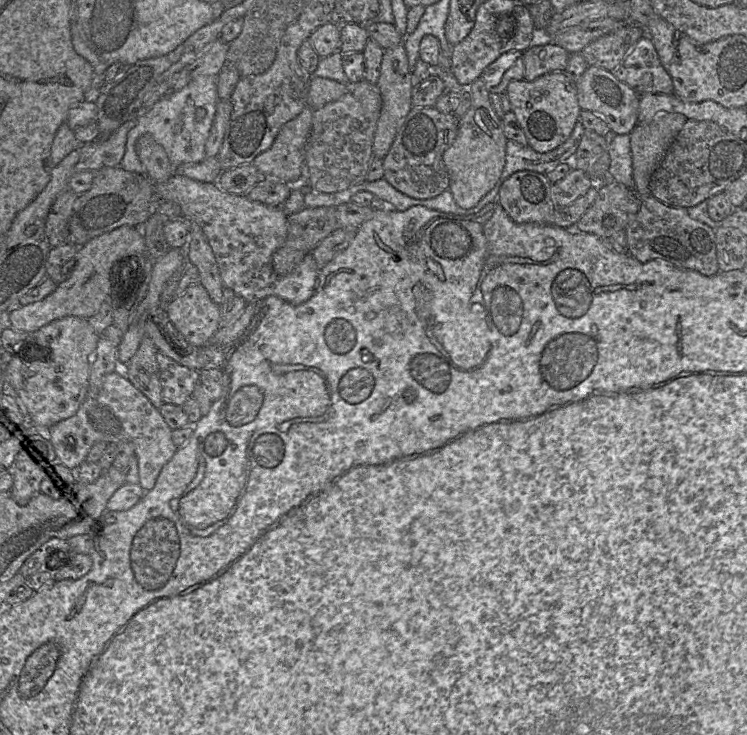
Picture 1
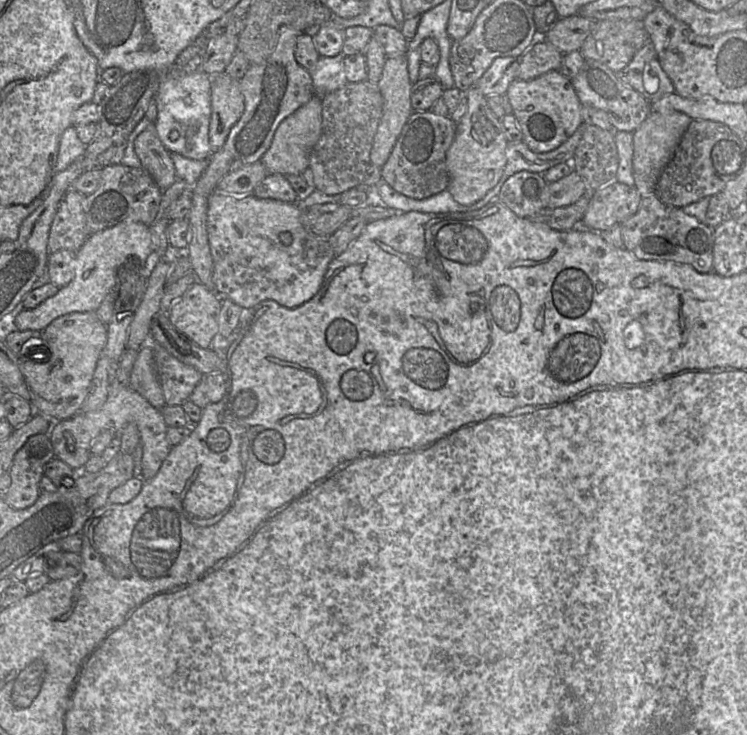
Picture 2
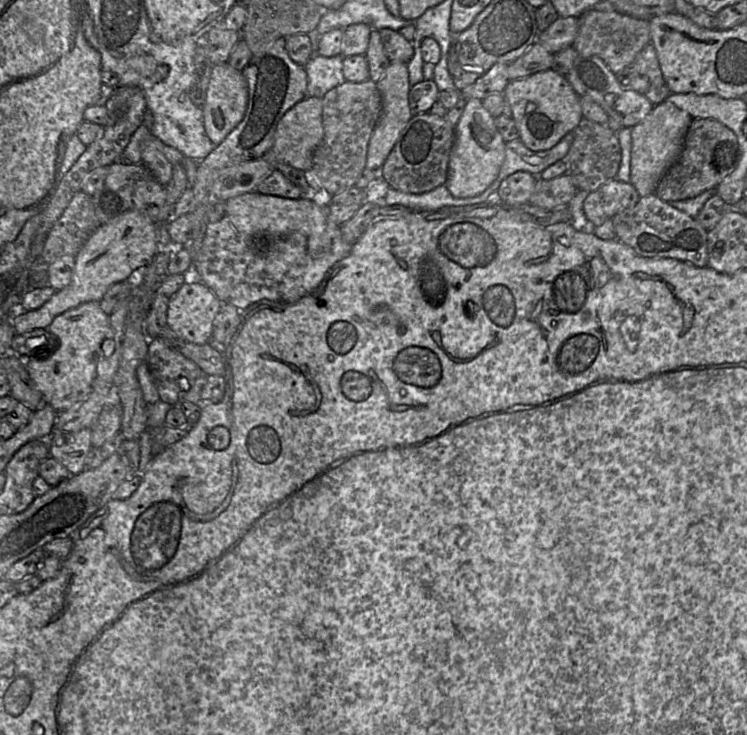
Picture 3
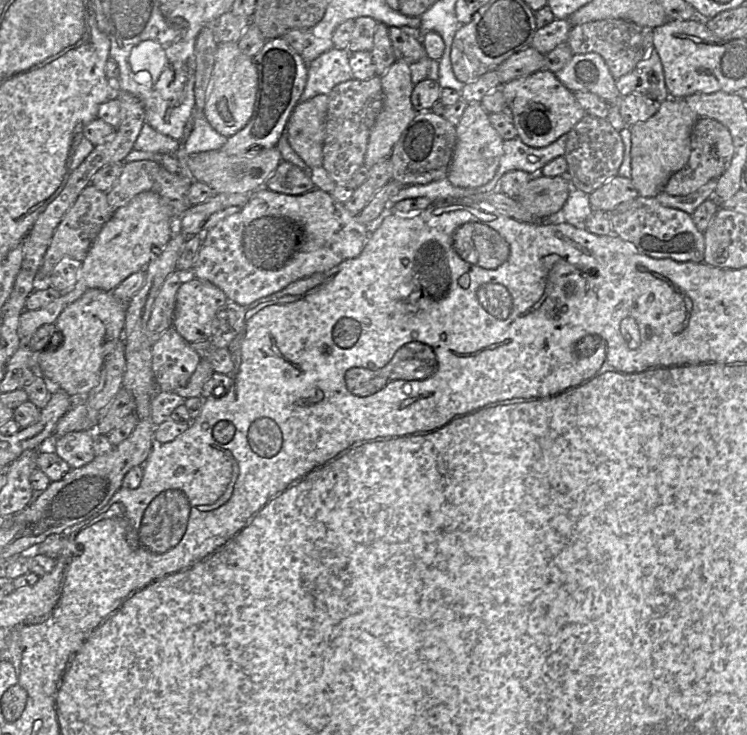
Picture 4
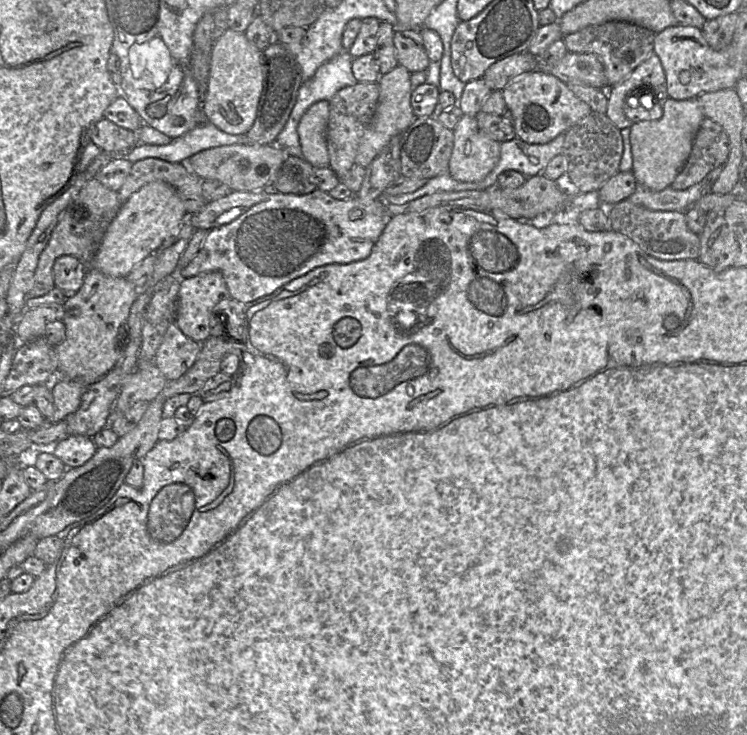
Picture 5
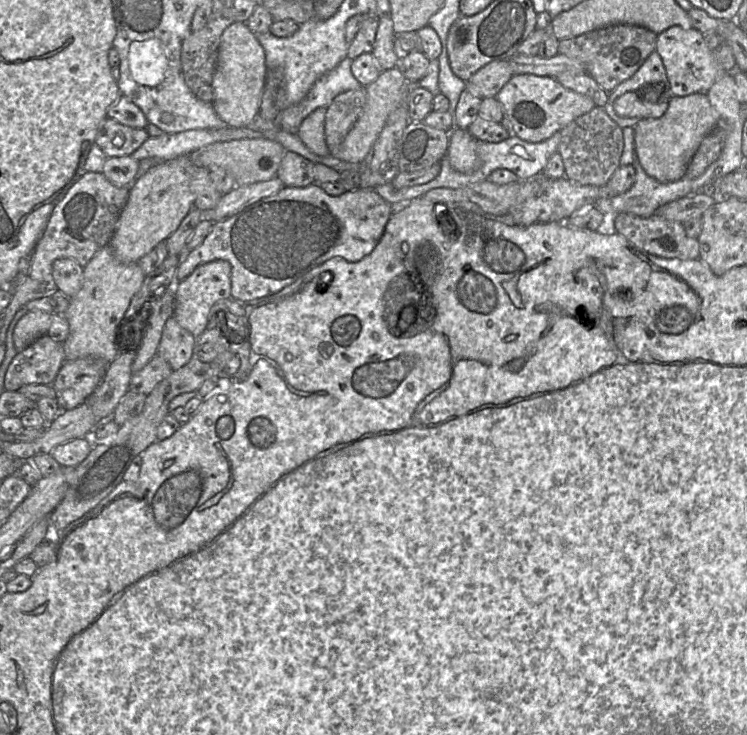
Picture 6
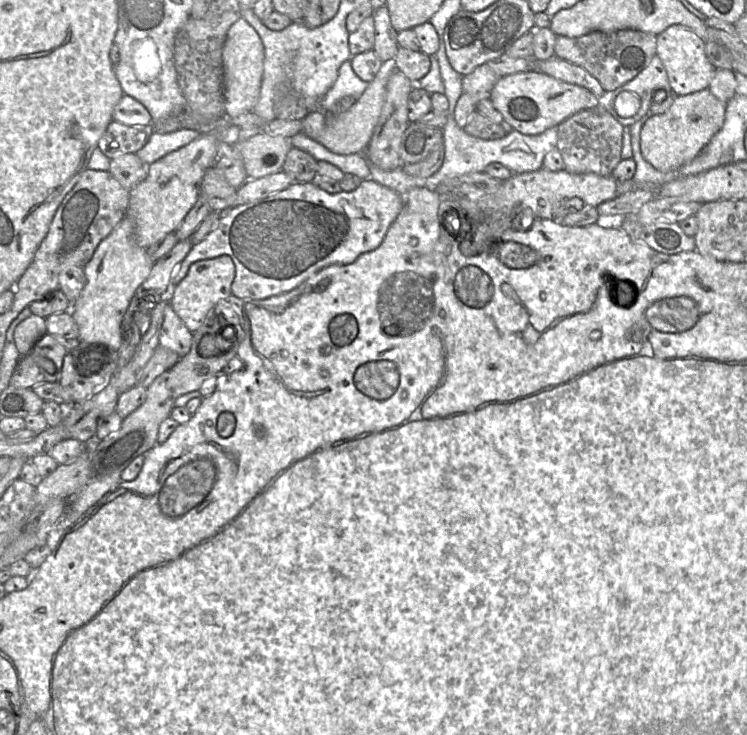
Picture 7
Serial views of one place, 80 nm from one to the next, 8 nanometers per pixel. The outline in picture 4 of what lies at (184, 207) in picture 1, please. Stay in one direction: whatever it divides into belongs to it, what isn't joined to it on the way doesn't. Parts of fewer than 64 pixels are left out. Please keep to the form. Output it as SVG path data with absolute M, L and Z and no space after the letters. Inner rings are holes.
M261 187L250 194L249 201L240 212L226 217L202 236L202 245L192 268L192 276L209 281L220 288L229 301L235 302L241 306L248 306L260 298L281 291L297 280L310 277L318 272L328 271L344 260L357 257L362 252L372 227L373 226L367 226L361 223L358 219L358 214L351 214L343 203L336 201L330 193L326 193L322 190L314 189L303 195L292 196L272 192L265 187Z

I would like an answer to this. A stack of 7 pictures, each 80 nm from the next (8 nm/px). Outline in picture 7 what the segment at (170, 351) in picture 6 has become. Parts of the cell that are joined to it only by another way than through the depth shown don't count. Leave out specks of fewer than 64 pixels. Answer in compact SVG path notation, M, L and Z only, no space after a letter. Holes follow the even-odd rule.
M170 302L164 311L164 320L159 336L160 346L176 352L180 358L186 356L193 342L193 333L175 313Z

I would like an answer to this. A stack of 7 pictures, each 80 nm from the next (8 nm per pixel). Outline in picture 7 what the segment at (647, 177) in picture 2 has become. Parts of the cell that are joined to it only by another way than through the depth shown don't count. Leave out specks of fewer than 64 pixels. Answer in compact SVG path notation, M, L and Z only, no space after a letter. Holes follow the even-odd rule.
M708 88L675 96L666 112L651 115L644 122L640 141L643 158L660 172L678 170L692 161L721 129L725 112L726 103L716 98Z

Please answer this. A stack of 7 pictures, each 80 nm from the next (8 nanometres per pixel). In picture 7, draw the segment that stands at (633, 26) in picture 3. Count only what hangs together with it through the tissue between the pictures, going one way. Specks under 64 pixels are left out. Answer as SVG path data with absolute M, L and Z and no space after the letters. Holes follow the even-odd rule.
M634 29L592 31L579 37L556 36L555 56L581 66L594 76L606 92L632 80L656 55L657 35Z

